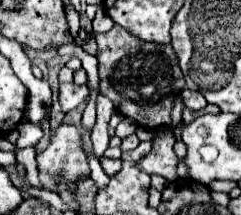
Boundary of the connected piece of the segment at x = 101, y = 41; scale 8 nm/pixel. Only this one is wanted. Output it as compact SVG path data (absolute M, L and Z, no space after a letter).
M114 24L112 30L94 34L98 44L98 74L100 74L100 94L108 96L114 108L132 118L138 126L148 130L170 126L170 110L178 90L184 90L184 76L178 66L178 58L172 44L154 44L136 38L126 28Z

